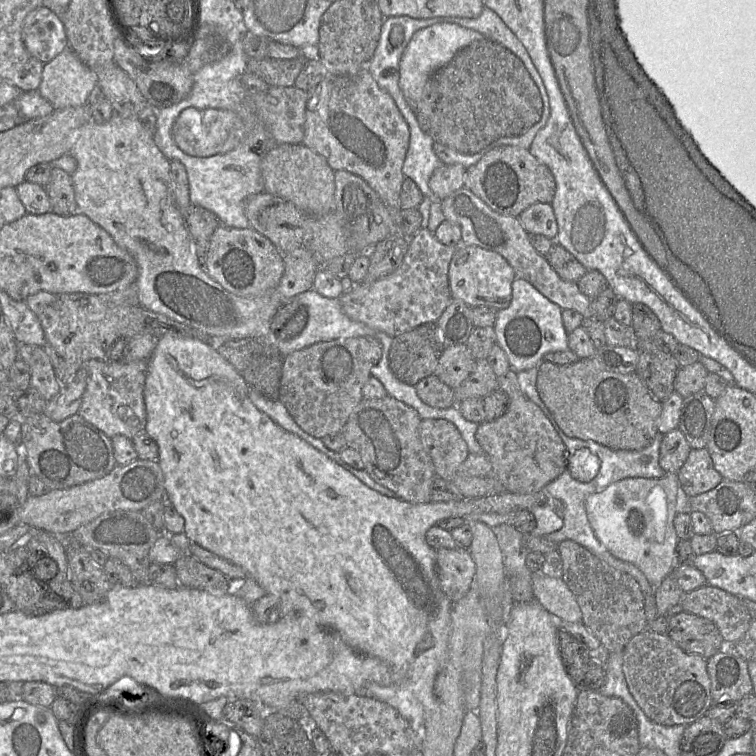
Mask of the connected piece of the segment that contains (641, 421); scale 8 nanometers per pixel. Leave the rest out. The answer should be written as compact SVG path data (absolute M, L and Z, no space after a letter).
M594 356L568 365L542 361L538 367L536 388L558 426L570 438L592 440L614 450L639 451L649 446L658 432L662 403L653 397L636 372L612 372Z

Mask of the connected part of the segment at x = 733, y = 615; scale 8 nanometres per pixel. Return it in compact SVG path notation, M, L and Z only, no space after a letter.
M706 584L684 593L680 606L685 612L712 621L726 645L747 638L752 616L739 597L723 589Z

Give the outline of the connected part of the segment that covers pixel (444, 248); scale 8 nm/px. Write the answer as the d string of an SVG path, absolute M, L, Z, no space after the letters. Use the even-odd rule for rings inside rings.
M427 227L421 228L414 236L407 238L408 249L396 271L373 283L354 283L351 290L346 290L339 298L343 312L350 319L385 332L391 337L424 323L436 323L453 299L449 287L448 272L457 246L442 244Z

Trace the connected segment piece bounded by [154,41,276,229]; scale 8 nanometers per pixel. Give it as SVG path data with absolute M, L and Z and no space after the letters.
M242 41L235 42L221 60L203 66L194 74L190 94L178 104L158 110L154 140L168 160L178 160L186 168L192 205L213 212L221 224L237 229L251 227L245 213L245 201L264 191L260 164L265 154L276 146L258 116L248 107L248 91L241 82L248 58Z

